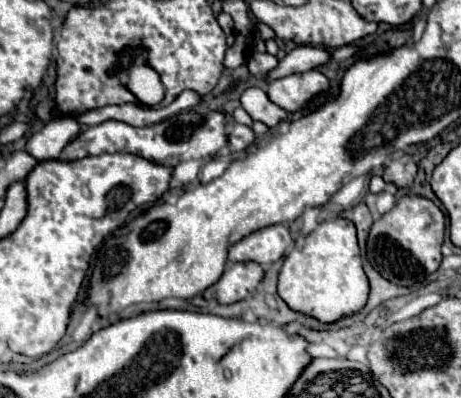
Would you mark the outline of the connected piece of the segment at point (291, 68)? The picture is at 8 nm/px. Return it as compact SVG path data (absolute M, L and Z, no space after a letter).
M295 47L287 57L267 75L267 81L291 75L291 73L305 73L311 69L319 69L331 61L331 53L321 47Z

